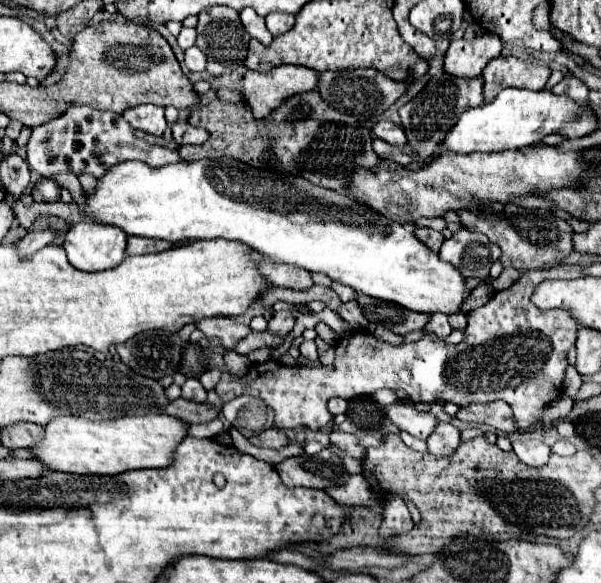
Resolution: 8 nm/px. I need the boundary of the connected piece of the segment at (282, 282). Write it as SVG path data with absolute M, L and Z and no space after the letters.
M259 260L257 268L261 276L281 288L291 288L291 290L309 290L313 286L311 274L307 270L295 268L295 266L285 266L285 264L273 264L269 260Z

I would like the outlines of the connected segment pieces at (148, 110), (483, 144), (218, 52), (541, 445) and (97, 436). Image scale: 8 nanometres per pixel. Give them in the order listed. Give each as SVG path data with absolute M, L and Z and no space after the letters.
M141 104L123 112L125 120L135 128L153 136L162 136L167 128L163 108L155 104Z
M505 88L497 94L493 102L465 110L465 114L459 116L457 124L445 134L443 150L457 154L519 150L529 144L539 144L543 136L559 130L563 122L577 118L579 112L581 108L573 104L573 100L565 96L555 96L547 90L531 92L519 88Z
M213 6L209 10L203 10L199 14L199 24L197 24L195 30L197 30L195 46L199 46L205 52L205 56L207 56L207 68L205 70L211 76L231 74L233 70L243 66L251 36L245 32L237 10L233 10L229 6Z
M525 438L525 440L515 440L513 442L513 452L517 454L517 458L533 468L541 468L545 466L545 462L549 460L549 446L537 438Z
M165 414L121 416L113 420L87 420L81 416L57 416L45 426L43 438L31 446L35 460L49 470L71 474L115 476L137 468L165 468L173 460L175 448L187 434L187 424Z

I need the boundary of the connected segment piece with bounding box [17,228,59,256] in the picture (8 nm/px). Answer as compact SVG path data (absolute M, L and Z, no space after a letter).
M55 228L31 230L31 232L27 232L27 236L25 236L23 240L19 240L19 242L17 242L17 248L21 250L21 254L29 256L29 254L33 254L33 252L41 250L43 246L51 244L51 242L57 238L57 234L59 234L59 232L57 232Z

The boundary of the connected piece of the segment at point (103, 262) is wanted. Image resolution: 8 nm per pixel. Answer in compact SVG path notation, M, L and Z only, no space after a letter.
M83 218L69 228L63 248L77 270L99 272L125 258L125 244L127 234L121 228Z

